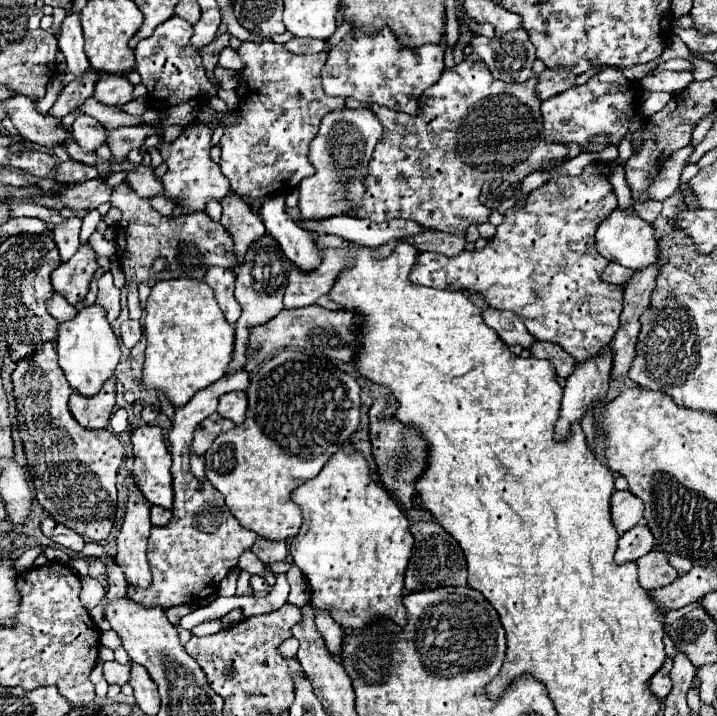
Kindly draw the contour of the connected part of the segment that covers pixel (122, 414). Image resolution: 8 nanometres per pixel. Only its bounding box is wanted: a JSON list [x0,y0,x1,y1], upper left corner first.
[110,409,131,433]

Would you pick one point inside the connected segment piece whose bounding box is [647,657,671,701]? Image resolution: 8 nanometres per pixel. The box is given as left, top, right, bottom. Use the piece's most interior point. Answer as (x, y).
(660, 684)

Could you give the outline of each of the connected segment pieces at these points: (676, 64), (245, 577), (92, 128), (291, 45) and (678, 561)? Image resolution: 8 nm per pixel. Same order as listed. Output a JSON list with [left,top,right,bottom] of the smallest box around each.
[[656,59,693,71],[235,570,253,596],[71,115,107,153],[285,37,325,53],[666,553,693,572]]

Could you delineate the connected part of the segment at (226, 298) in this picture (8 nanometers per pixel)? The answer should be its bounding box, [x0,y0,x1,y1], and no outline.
[205,267,241,325]

